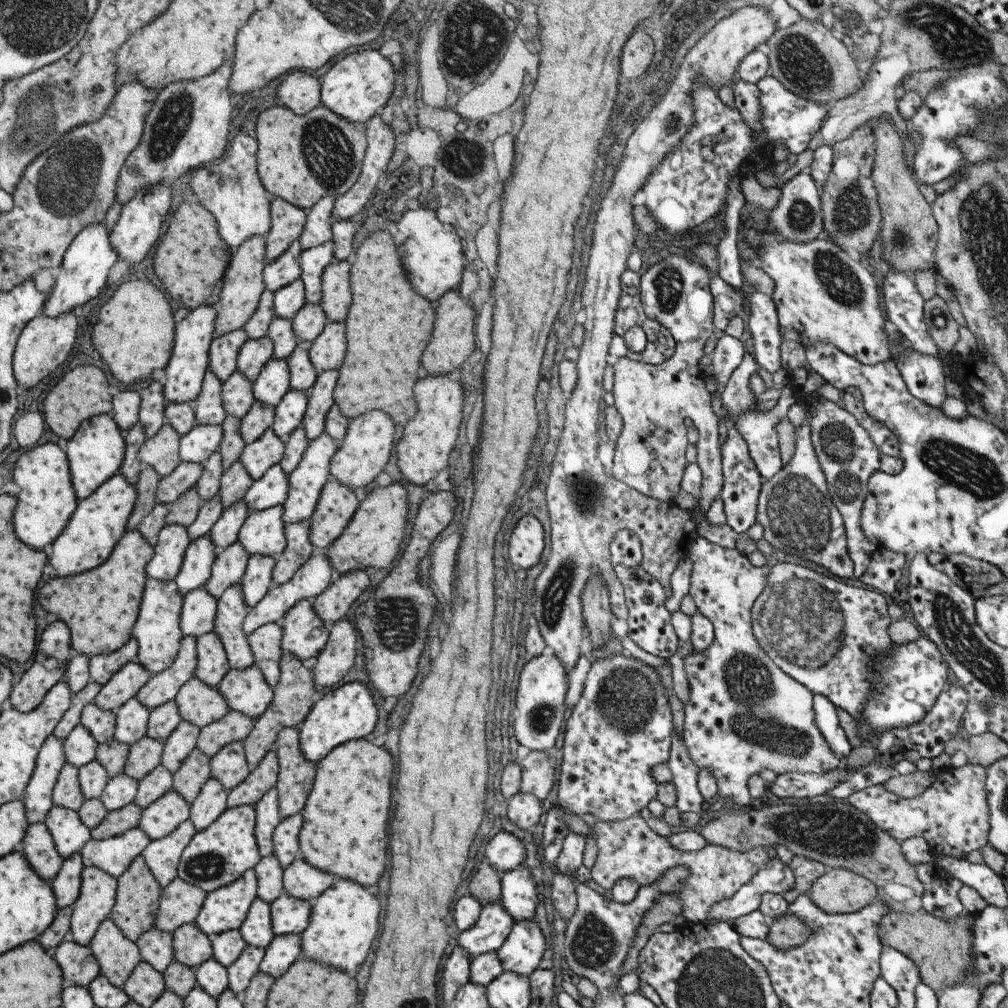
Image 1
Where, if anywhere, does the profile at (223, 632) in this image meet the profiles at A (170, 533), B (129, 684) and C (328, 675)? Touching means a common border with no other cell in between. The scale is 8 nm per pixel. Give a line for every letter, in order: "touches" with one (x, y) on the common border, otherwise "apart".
A: apart
B: apart
C: apart

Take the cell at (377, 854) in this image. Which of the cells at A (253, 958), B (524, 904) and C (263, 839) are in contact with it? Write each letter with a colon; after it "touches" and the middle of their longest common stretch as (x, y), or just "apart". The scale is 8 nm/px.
A: apart
B: apart
C: apart

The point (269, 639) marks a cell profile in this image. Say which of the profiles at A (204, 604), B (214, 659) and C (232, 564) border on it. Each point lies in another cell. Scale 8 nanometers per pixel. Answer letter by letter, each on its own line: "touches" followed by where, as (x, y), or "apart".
A: apart
B: apart
C: apart

